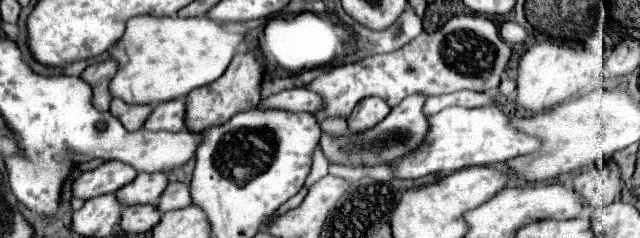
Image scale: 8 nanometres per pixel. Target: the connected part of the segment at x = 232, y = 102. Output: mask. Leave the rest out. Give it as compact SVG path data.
M246 52L236 54L226 72L214 84L208 84L206 88L196 88L186 96L186 116L184 116L186 130L202 132L216 124L228 122L238 112L256 108L260 102L260 80L262 80L262 66L258 58Z

